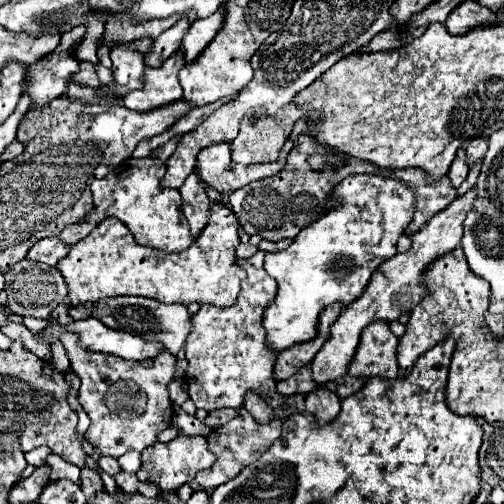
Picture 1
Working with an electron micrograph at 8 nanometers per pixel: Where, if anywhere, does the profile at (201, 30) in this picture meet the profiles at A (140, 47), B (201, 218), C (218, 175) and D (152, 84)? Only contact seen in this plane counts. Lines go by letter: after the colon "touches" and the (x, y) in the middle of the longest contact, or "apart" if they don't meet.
A: apart
B: apart
C: apart
D: touches (183, 55)

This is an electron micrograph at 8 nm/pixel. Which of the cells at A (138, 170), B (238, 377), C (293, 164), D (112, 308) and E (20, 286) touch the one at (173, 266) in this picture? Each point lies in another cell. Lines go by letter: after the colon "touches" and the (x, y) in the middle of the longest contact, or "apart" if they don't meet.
A: touches (133, 237)
B: touches (239, 292)
C: touches (234, 214)
D: touches (144, 296)
E: touches (64, 280)

